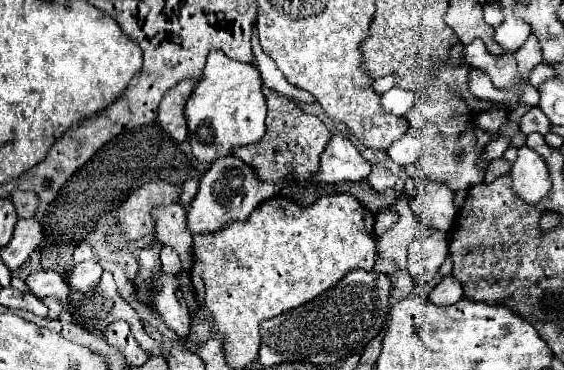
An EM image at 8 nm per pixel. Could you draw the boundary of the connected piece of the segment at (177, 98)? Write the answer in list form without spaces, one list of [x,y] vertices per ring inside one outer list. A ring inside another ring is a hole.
[[[180,82],[170,92],[164,94],[160,108],[158,108],[158,126],[174,140],[174,144],[180,144],[188,138],[186,120],[184,120],[184,106],[190,98],[196,82]]]

